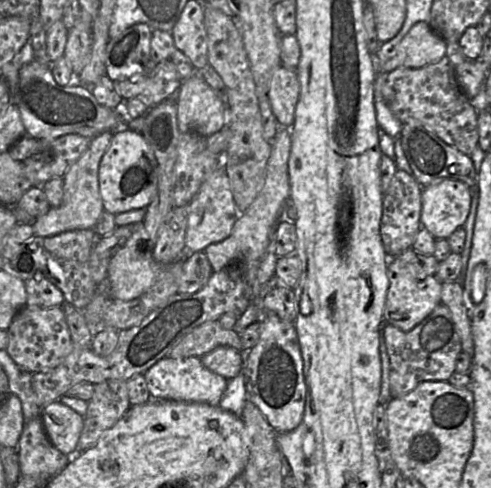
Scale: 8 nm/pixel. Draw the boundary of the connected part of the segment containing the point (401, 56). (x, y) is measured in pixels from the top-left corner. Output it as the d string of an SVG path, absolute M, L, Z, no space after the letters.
M428 22L414 24L395 49L395 55L382 63L382 72L398 67L418 69L446 57L447 43Z

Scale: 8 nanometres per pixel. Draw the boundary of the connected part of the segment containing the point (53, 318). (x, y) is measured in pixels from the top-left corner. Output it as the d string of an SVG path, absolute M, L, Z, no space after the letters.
M26 305L13 319L7 335L6 352L17 365L30 373L57 366L74 347L62 307L40 308Z

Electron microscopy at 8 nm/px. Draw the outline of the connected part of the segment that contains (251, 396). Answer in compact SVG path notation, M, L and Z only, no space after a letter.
M264 312L260 321L260 338L247 352L244 382L247 400L263 414L276 433L294 430L301 423L306 399L303 360L295 322L287 322L273 312Z

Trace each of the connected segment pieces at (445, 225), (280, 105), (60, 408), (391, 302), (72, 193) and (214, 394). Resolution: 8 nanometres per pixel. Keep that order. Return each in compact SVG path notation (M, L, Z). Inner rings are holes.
M454 179L421 186L420 223L436 240L462 228L469 214L473 189Z
M281 64L273 71L268 90L270 105L279 126L292 127L299 96L300 83L296 70Z
M55 400L42 408L41 420L51 443L65 455L76 455L84 425L83 416Z
M397 258L388 260L387 277L389 287L387 290L383 319L386 323L408 332L425 319L433 309L441 304L442 282L436 276L427 276L418 279L412 268L408 268Z
M104 131L91 138L87 150L68 168L63 176L63 201L58 207L50 207L47 213L37 216L33 222L37 236L53 236L65 231L94 228L104 211L99 191L99 166L112 140L113 132Z
M164 357L143 374L151 399L169 399L183 402L201 402L219 406L228 380L207 369L200 357Z

